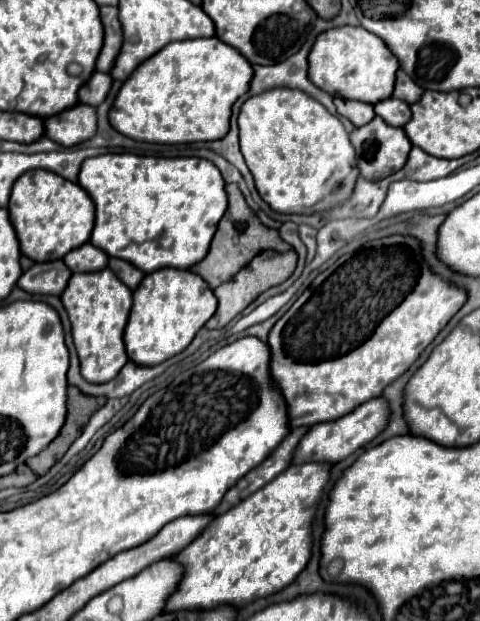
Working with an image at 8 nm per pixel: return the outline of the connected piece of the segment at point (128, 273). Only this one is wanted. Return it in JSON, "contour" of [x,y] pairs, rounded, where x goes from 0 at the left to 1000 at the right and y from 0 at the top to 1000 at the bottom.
{"contour":[[[231,414],[231,417],[227,417],[227,433],[235,433],[235,440],[244,440],[244,446],[248,446],[260,459],[269,459],[269,465],[285,465],[285,459],[290,459],[294,449],[298,449],[294,433],[285,433],[281,427],[269,427],[269,420],[252,420],[252,417]]]}

